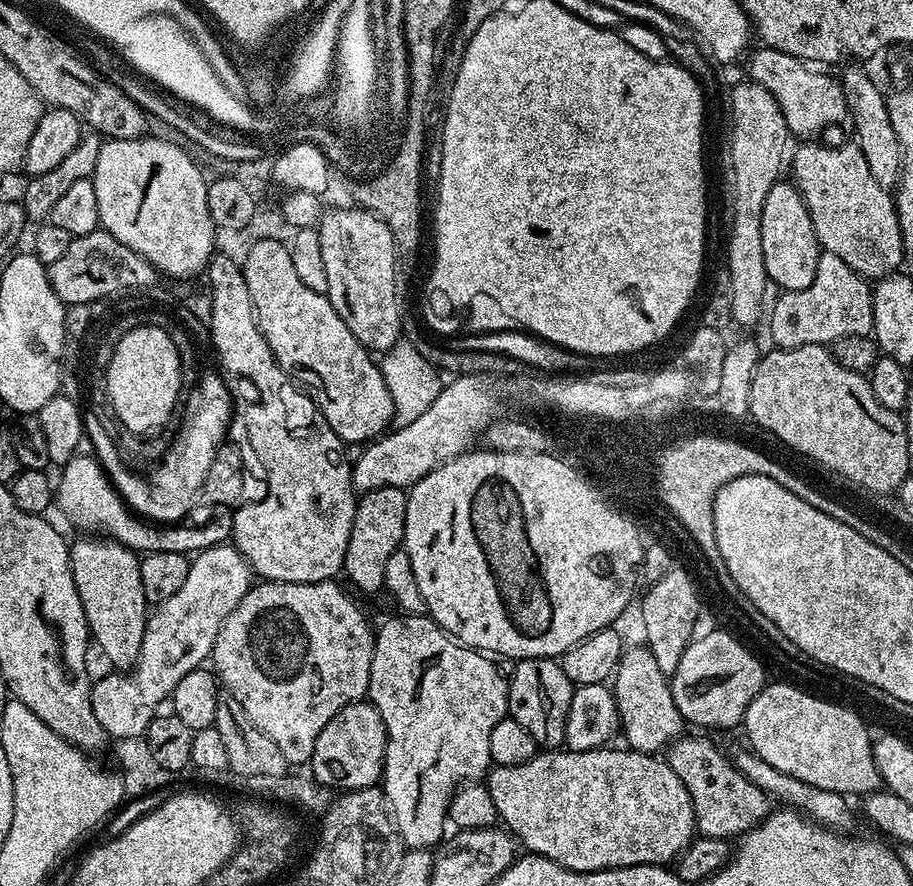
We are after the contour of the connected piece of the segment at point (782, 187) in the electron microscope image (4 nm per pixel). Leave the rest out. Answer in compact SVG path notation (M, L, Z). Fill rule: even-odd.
M777 182L770 194L766 194L766 206L762 206L762 258L766 258L769 281L786 292L806 290L806 286L814 282L814 274L818 274L821 251L810 210L802 194L791 182Z

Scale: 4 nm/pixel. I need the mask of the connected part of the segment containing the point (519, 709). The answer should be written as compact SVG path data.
M543 656L521 660L510 672L508 680L508 716L526 726L526 734L534 738L537 746L544 750L556 750L564 744L566 734L566 714L570 710L570 698L574 685L566 674L562 674L555 659Z

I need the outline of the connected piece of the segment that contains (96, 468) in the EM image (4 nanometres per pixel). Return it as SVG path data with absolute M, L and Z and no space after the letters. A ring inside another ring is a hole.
M77 454L72 460L63 465L64 472L58 476L58 483L54 488L54 500L64 511L64 516L76 528L81 528L84 534L103 534L105 537L118 541L122 546L131 548L137 554L147 554L149 552L173 552L174 554L195 554L204 552L208 548L213 548L216 544L225 543L232 535L232 512L228 510L221 511L220 524L200 524L197 528L187 528L187 523L173 523L171 526L165 526L163 523L149 522L140 516L133 514L123 497L117 492L115 485L109 480L107 472L101 467L101 463L91 455Z

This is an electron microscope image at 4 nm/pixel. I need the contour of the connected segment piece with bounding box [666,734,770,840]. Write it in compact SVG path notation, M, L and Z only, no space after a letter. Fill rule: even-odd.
M696 734L700 736L681 735L679 740L673 740L666 749L666 759L670 770L674 770L674 774L678 774L678 778L682 778L682 786L686 786L686 790L692 799L694 806L694 818L696 819L696 830L699 835L709 836L710 838L718 838L719 840L728 840L729 838L739 838L752 828L757 828L762 821L768 817L770 811L770 797L762 790L758 790L758 786L754 786L754 782L750 782L743 774L736 769L735 763L731 759L728 760L720 753L720 748L712 740L707 740L707 735Z

